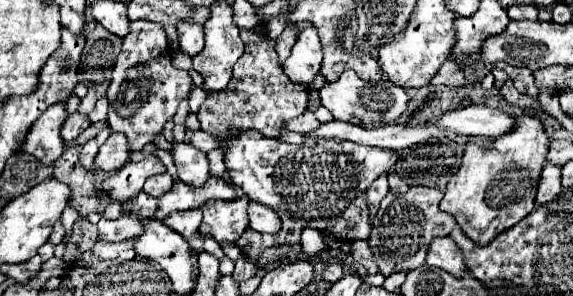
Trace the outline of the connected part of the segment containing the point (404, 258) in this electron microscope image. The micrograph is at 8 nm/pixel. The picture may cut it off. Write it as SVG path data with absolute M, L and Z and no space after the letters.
M410 187L404 195L388 193L376 217L372 219L372 233L370 233L370 249L378 263L378 271L382 275L390 275L400 269L416 269L424 265L426 249L434 237L444 237L454 229L454 217L440 211L438 203L442 201L444 193L440 189L430 187Z

